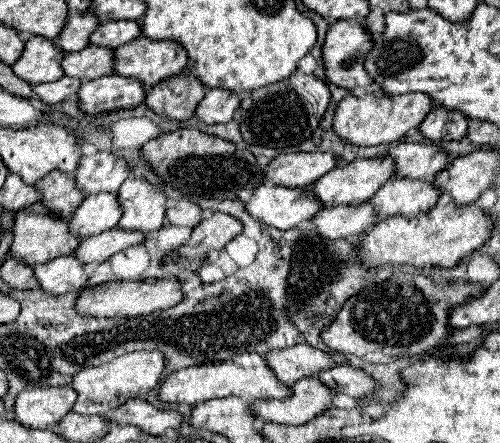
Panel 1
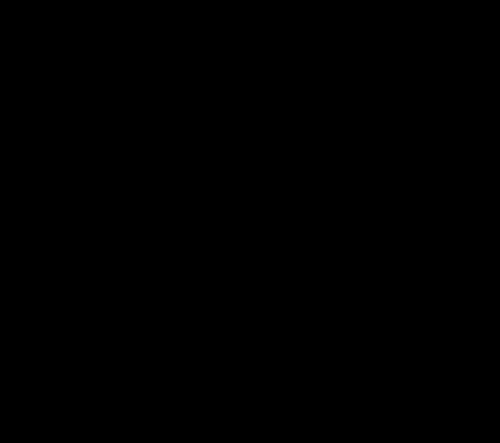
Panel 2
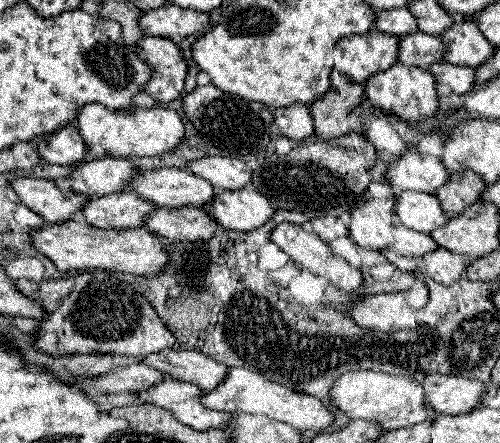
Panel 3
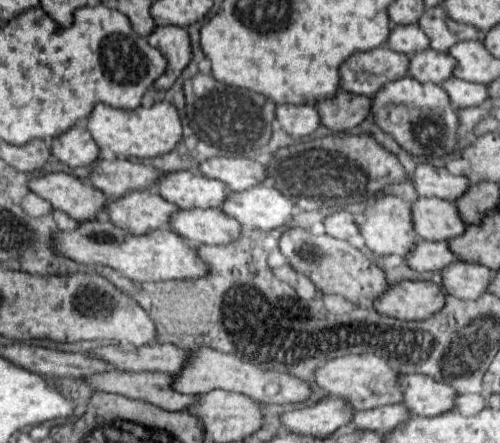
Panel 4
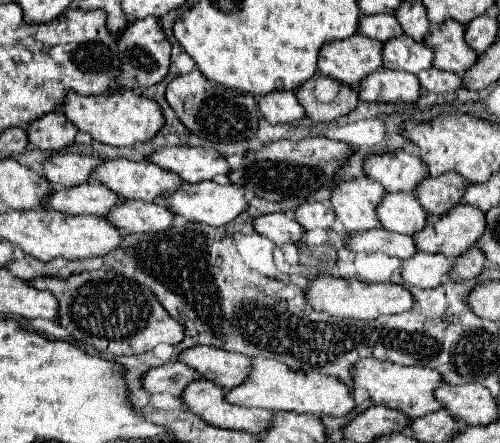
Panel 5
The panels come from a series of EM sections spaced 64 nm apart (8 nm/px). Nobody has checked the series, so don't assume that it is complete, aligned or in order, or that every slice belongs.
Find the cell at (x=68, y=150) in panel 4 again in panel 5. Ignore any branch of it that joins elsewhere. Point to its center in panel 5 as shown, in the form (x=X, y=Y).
(x=55, y=132)

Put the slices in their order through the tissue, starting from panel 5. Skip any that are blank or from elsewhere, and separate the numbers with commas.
5, 1, 3, 4

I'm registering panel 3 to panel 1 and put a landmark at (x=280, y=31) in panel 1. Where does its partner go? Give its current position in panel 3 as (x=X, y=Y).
(x=225, y=49)

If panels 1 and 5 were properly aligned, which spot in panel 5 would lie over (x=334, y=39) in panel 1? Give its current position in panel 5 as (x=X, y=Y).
(x=161, y=38)

